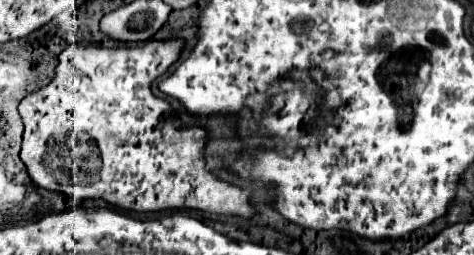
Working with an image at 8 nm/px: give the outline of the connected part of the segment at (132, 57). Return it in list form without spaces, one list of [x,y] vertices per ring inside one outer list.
[[[145,41],[143,43],[118,45],[113,49],[105,49],[105,47],[99,45],[84,45],[79,42],[69,45],[59,55],[57,73],[55,73],[53,81],[45,87],[33,91],[31,95],[27,95],[19,103],[19,113],[21,113],[23,125],[25,125],[23,143],[21,143],[21,161],[27,165],[29,177],[39,187],[45,187],[49,191],[63,191],[63,193],[67,193],[75,199],[105,199],[107,203],[119,205],[121,209],[129,209],[129,211],[161,211],[161,209],[171,209],[171,207],[187,207],[187,209],[201,209],[201,211],[209,211],[209,213],[229,213],[229,215],[251,217],[253,207],[247,201],[247,193],[241,191],[239,187],[233,187],[225,181],[219,181],[211,173],[211,167],[203,161],[201,149],[205,145],[205,131],[201,131],[201,129],[179,131],[177,125],[173,123],[169,103],[165,103],[163,99],[157,99],[151,93],[151,83],[155,81],[155,77],[159,77],[161,73],[165,73],[169,69],[169,65],[179,57],[181,47],[183,47],[181,41]]]

